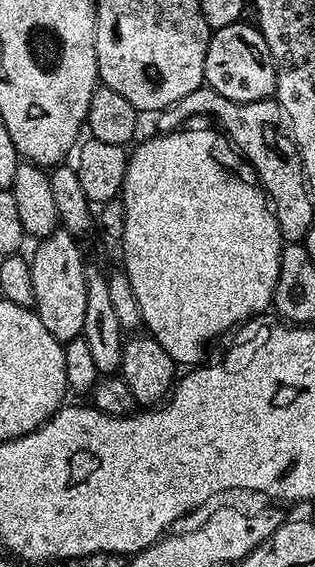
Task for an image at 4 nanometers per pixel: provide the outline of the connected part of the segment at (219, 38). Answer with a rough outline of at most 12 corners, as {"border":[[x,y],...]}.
{"border":[[255,25],[211,31],[204,81],[231,102],[276,93]]}

